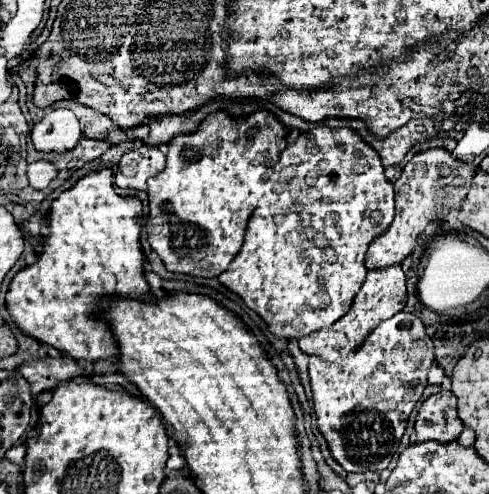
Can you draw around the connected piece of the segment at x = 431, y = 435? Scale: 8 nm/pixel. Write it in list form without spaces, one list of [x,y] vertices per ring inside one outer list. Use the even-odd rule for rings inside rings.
[[[437,392],[427,402],[423,402],[415,422],[419,444],[425,440],[455,442],[461,430],[463,424],[457,414],[457,400],[451,392]]]

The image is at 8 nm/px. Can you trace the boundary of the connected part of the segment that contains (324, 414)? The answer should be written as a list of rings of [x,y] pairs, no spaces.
[[[399,312],[389,320],[383,320],[365,340],[365,344],[347,358],[327,362],[323,358],[309,358],[309,380],[313,392],[313,408],[317,416],[317,428],[327,440],[331,456],[347,472],[381,472],[389,466],[407,428],[409,414],[423,396],[427,386],[427,372],[435,362],[431,338],[425,332],[423,322],[415,314]]]

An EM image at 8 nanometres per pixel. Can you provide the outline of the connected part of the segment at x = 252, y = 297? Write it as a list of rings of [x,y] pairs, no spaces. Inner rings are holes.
[[[317,126],[301,134],[295,144],[281,152],[273,171],[279,188],[267,194],[251,214],[245,242],[229,268],[219,276],[219,282],[241,296],[277,338],[289,342],[311,332],[329,330],[345,316],[365,280],[365,252],[371,240],[381,236],[393,222],[395,192],[393,184],[383,174],[385,168],[377,152],[351,128],[331,130],[327,126]]]

